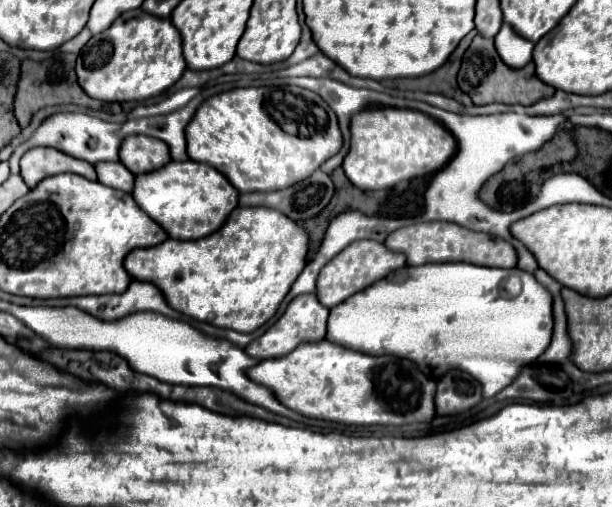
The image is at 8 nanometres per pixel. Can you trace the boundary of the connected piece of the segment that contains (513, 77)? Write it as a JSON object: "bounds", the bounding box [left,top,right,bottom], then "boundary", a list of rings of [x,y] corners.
{"bounds":[459,35,555,105],"boundary":[[[475,35],[473,43],[463,55],[463,63],[459,69],[459,87],[461,91],[469,93],[475,105],[487,105],[487,103],[507,103],[507,105],[533,105],[543,97],[551,97],[555,89],[551,85],[545,85],[535,75],[535,65],[529,63],[523,69],[511,69],[507,67],[501,57],[495,51],[493,39],[485,39],[481,35]]]}

